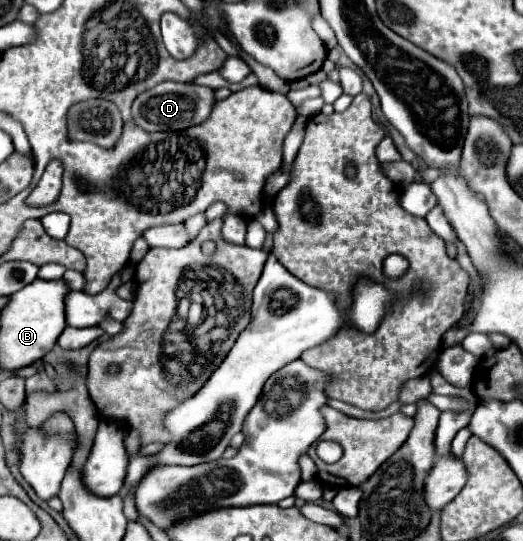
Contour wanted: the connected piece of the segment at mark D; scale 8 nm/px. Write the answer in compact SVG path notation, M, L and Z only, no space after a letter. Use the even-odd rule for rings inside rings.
M161 82L135 98L133 120L147 132L185 130L203 124L209 118L215 102L215 92L207 86L197 86L193 82Z

